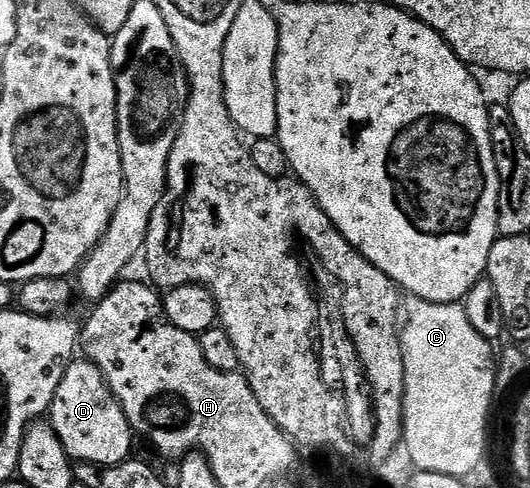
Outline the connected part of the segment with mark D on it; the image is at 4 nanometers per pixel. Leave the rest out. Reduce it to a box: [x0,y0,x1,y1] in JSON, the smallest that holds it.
[49,361,132,467]

